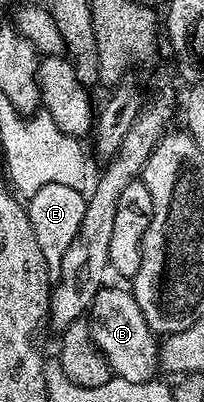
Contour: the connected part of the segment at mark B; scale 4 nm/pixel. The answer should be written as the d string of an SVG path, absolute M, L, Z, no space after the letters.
M103 286L91 302L89 322L91 340L109 361L112 376L138 383L150 383L156 378L159 365L157 336L145 321L141 305L137 305L134 294L128 288L126 291L123 287Z

